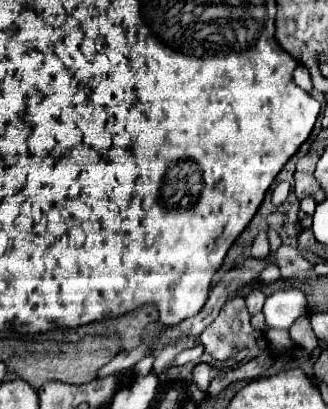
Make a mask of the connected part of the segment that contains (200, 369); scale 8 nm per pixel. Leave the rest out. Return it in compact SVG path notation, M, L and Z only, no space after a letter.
M199 363L199 365L195 365L195 369L193 369L193 383L195 383L201 391L205 391L205 389L209 387L209 381L215 379L217 371L219 371L217 367L211 367L211 365L207 365L207 363Z

